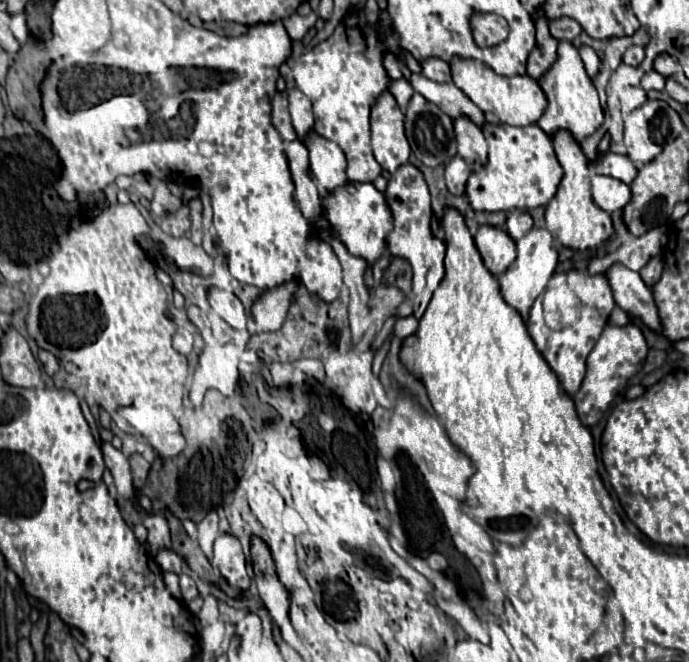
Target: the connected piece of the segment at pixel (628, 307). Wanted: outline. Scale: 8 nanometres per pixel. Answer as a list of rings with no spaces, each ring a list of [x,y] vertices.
[[[613,263],[607,271],[607,283],[613,291],[615,303],[629,315],[639,317],[649,329],[661,333],[659,313],[653,301],[651,289],[643,283],[639,273],[627,269],[621,263]]]

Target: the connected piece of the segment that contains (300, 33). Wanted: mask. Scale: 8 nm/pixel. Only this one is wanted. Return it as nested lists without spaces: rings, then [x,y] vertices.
[[[291,15],[291,17],[287,17],[285,21],[283,21],[283,25],[285,25],[285,29],[287,29],[287,33],[289,33],[289,37],[293,39],[293,41],[299,41],[299,39],[303,39],[305,37],[305,33],[309,31],[309,27],[307,27],[307,23],[305,23],[305,19],[301,17],[301,15]]]

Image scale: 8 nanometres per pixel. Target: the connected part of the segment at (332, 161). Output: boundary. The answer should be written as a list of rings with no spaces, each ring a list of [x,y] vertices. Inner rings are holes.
[[[311,131],[303,139],[307,151],[309,151],[309,171],[311,175],[323,185],[327,191],[333,191],[337,187],[345,187],[345,155],[339,149],[337,143],[323,139],[315,131]]]

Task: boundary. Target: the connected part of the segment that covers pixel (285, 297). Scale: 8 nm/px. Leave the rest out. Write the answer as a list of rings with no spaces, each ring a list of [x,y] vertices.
[[[287,281],[283,285],[277,285],[273,291],[265,289],[259,299],[251,307],[251,321],[253,321],[253,333],[261,331],[277,331],[289,311],[289,301],[293,293],[297,291],[299,281]]]

